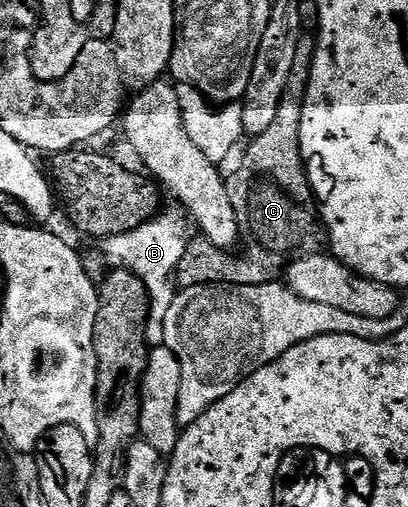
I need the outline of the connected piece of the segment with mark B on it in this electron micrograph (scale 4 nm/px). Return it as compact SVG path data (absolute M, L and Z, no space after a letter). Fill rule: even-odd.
M171 205L168 211L162 211L160 210L137 229L126 231L123 235L115 235L102 244L112 268L131 271L147 286L147 294L151 301L151 312L147 318L147 341L151 345L163 342L165 313L177 294L173 276L179 270L179 262L183 259L189 242L187 231L183 228L184 212L175 205Z

